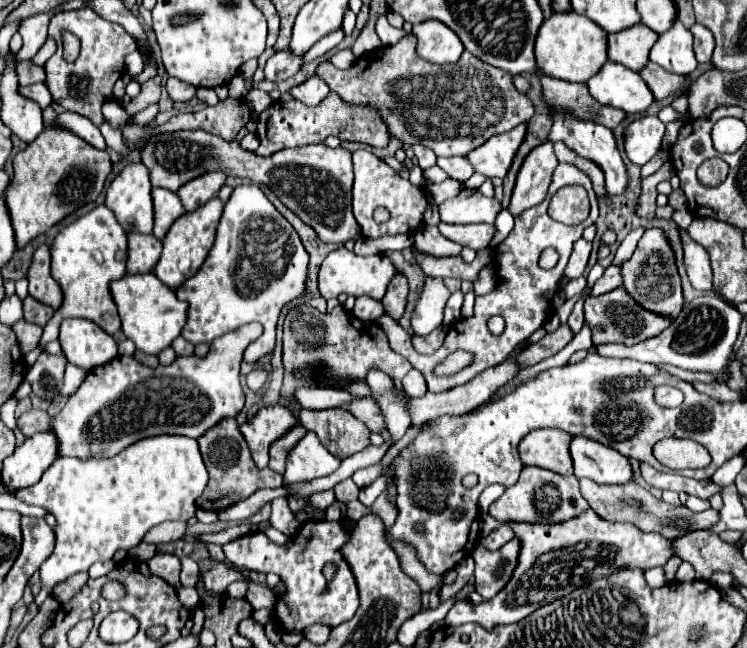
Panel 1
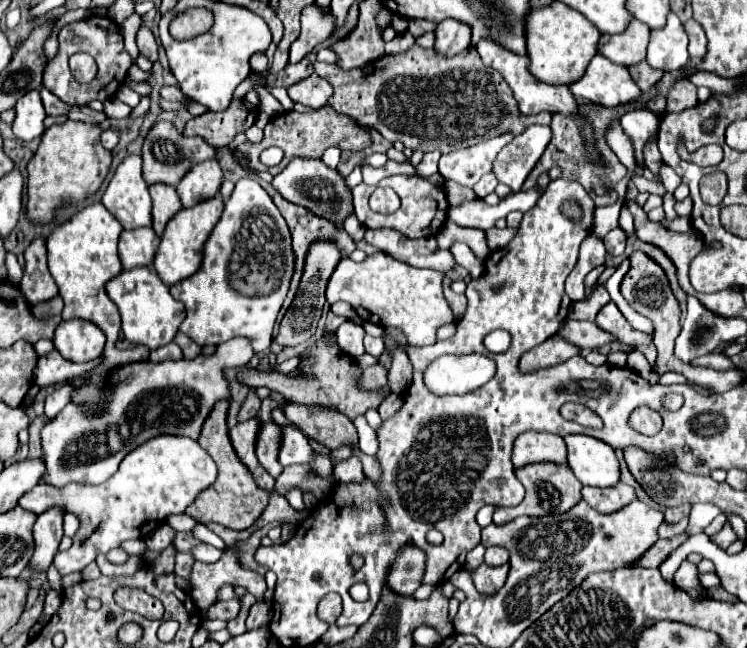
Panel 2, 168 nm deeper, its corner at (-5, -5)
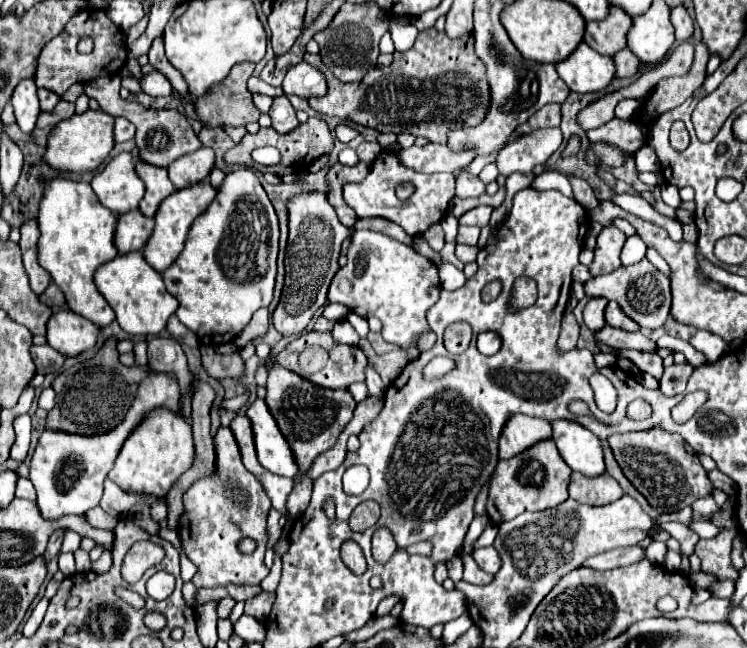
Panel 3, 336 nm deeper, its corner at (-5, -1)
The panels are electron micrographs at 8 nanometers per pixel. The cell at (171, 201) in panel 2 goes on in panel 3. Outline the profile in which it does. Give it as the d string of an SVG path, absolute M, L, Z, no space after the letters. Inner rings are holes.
M134 149L134 157L136 157L136 173L142 177L142 181L146 183L146 195L140 201L140 211L146 217L154 217L160 203L170 197L176 189L172 185L172 181L168 179L166 169L162 167L154 167L154 165L146 165L142 161L138 161L138 151Z

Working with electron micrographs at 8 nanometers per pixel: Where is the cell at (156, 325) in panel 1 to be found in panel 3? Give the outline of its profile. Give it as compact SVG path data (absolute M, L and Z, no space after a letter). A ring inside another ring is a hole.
M142 253L118 255L96 271L94 281L98 291L114 309L116 321L130 335L160 335L166 329L170 315L176 313L178 301L166 291L162 275L144 261Z

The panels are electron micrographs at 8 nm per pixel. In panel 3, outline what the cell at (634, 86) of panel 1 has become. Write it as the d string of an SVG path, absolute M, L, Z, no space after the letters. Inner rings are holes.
M582 43L566 61L558 63L556 71L566 81L570 91L576 93L604 91L616 79L616 65L612 57L596 53L586 43Z

